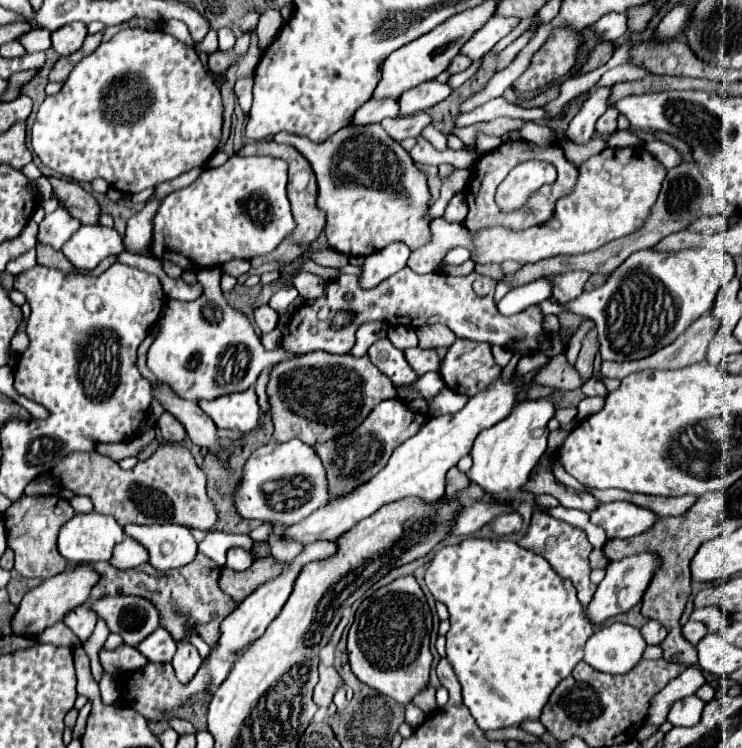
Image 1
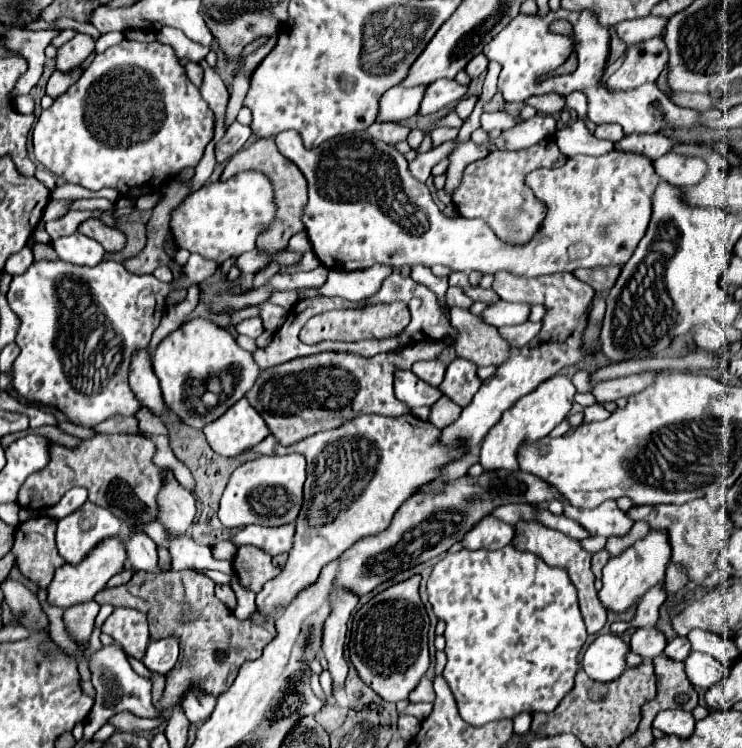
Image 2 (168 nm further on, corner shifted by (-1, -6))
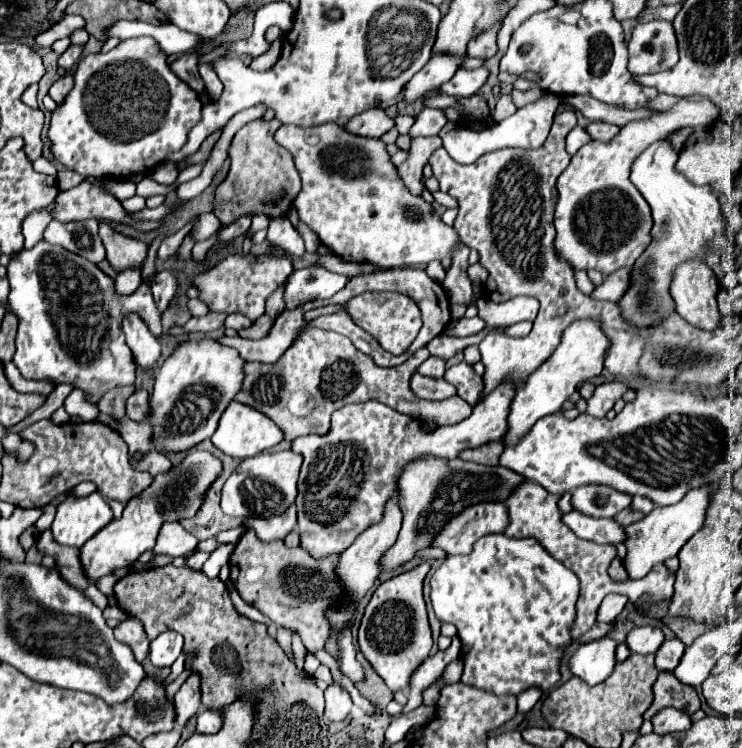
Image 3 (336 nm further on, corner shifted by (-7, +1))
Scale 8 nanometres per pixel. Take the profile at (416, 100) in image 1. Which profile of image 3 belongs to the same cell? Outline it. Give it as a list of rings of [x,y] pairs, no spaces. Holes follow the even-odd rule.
[[[486,67],[458,69],[456,75],[440,87],[440,93],[454,95],[454,97],[472,97],[486,83],[488,75],[490,75],[490,71]]]

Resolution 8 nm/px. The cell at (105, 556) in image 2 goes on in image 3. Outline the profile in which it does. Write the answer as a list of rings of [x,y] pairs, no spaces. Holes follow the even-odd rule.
[[[198,449],[190,451],[178,465],[170,467],[170,471],[156,475],[150,487],[146,487],[140,495],[132,497],[126,503],[120,519],[112,519],[100,533],[96,533],[96,537],[92,537],[92,541],[84,543],[84,547],[80,549],[84,573],[92,581],[96,581],[118,567],[132,565],[144,551],[150,551],[154,547],[162,523],[192,519],[198,513],[200,505],[204,503],[206,491],[220,475],[222,461],[212,453]]]

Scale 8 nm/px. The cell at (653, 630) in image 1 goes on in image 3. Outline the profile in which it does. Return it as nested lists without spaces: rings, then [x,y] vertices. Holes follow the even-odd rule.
[[[634,627],[626,637],[626,645],[630,653],[640,653],[640,655],[656,653],[662,641],[664,641],[664,633],[658,627]]]

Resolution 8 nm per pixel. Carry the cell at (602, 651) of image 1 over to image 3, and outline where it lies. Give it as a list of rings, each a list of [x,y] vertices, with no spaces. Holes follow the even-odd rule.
[[[602,637],[592,643],[580,645],[568,661],[572,675],[580,677],[588,685],[602,683],[616,665],[616,645],[618,643],[610,637]]]

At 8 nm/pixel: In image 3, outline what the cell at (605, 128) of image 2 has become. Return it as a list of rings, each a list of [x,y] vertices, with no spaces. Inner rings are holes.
[[[594,121],[594,123],[586,125],[586,133],[596,141],[610,141],[618,131],[620,131],[620,127],[604,123],[604,121]]]

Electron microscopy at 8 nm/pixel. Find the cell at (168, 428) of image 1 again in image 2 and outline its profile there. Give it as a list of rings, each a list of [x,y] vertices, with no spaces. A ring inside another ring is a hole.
[[[142,408],[142,412],[138,412],[138,424],[140,424],[140,430],[142,432],[148,432],[148,434],[164,434],[168,436],[168,428],[164,426],[164,422],[152,414],[148,408]]]

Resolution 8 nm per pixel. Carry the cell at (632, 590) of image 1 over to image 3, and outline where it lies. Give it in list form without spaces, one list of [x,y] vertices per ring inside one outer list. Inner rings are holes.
[[[712,483],[712,485],[704,485],[700,489],[692,489],[682,497],[680,503],[676,503],[672,507],[654,507],[648,515],[644,515],[644,519],[626,527],[628,555],[624,561],[624,569],[628,571],[630,579],[642,579],[644,575],[648,575],[648,571],[656,563],[664,563],[666,559],[678,555],[682,545],[702,527],[704,515],[708,509],[708,501],[718,487],[720,487],[720,483]]]

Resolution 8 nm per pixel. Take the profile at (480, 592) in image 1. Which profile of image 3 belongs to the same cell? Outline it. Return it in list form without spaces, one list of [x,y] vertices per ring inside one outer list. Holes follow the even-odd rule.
[[[506,535],[482,537],[472,547],[472,553],[448,557],[432,575],[430,585],[436,617],[458,629],[464,659],[464,685],[474,685],[496,695],[518,695],[532,685],[546,691],[560,681],[560,657],[572,641],[570,625],[576,617],[580,581],[536,539],[510,539]]]

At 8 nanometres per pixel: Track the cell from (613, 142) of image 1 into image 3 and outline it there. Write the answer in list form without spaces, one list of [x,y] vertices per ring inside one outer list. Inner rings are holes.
[[[576,127],[576,129],[572,129],[572,133],[566,137],[566,151],[570,153],[570,155],[574,155],[582,145],[586,145],[590,141],[590,137],[584,133],[584,129],[582,127]]]

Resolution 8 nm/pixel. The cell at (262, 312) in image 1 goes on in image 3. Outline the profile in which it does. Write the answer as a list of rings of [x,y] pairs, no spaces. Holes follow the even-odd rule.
[[[232,313],[232,315],[228,315],[226,321],[224,321],[224,327],[234,329],[234,331],[246,329],[246,327],[250,327],[250,325],[252,325],[252,321],[250,321],[248,317],[244,317],[242,313]]]

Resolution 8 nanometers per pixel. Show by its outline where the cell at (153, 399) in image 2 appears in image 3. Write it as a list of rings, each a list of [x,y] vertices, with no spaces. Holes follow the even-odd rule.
[[[136,313],[126,315],[122,321],[122,331],[126,335],[126,345],[130,347],[136,363],[142,367],[154,367],[160,357],[160,343],[150,333],[142,317]]]

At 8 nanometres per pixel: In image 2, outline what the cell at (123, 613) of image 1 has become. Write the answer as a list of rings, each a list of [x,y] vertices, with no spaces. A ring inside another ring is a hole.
[[[114,608],[114,612],[104,622],[102,632],[110,634],[120,646],[124,646],[126,654],[138,660],[144,656],[150,642],[146,614],[132,608]]]

